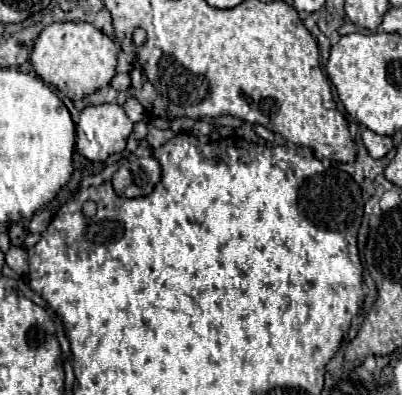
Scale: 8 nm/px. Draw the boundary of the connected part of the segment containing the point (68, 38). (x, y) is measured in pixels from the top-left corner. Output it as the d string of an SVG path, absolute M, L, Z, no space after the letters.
M59 22L47 26L39 34L31 52L31 64L47 84L55 86L61 94L77 102L111 82L117 66L117 46L93 24Z

